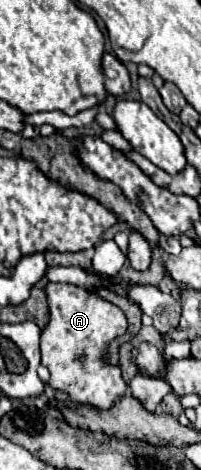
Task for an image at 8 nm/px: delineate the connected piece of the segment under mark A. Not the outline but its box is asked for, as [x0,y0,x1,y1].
[42,282,128,410]

